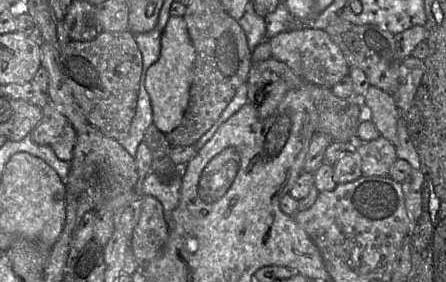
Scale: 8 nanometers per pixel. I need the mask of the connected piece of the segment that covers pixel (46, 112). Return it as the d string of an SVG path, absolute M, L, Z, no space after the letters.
M51 101L41 109L42 119L28 137L37 145L49 146L58 159L71 162L76 142L75 129Z

